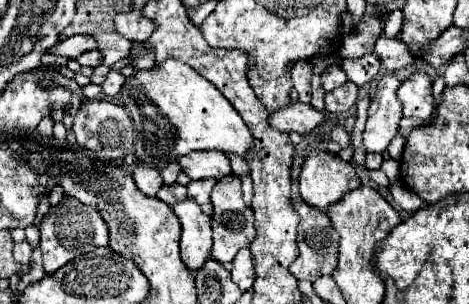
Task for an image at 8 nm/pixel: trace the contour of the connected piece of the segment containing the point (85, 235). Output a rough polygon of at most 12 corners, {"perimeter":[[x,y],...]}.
{"perimeter":[[62,199],[40,229],[44,271],[108,245],[94,207]]}

